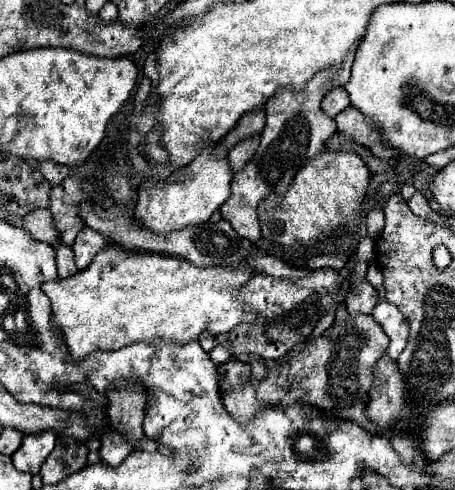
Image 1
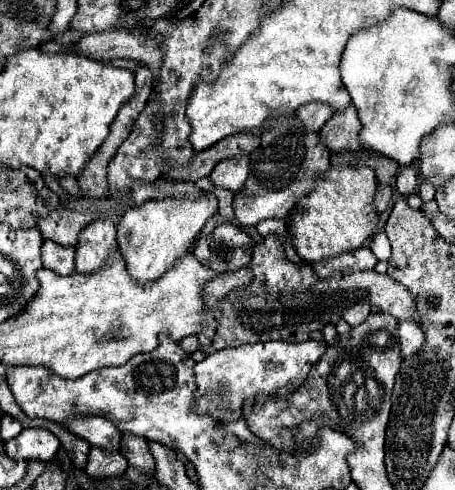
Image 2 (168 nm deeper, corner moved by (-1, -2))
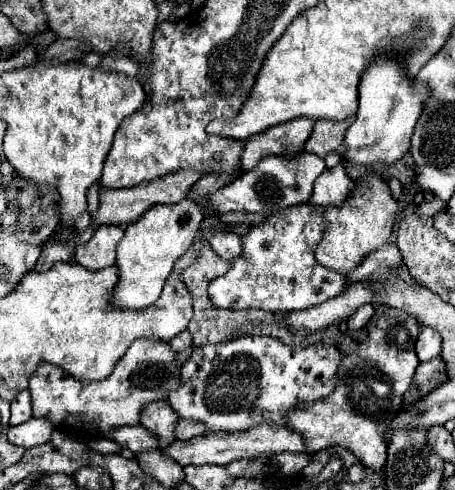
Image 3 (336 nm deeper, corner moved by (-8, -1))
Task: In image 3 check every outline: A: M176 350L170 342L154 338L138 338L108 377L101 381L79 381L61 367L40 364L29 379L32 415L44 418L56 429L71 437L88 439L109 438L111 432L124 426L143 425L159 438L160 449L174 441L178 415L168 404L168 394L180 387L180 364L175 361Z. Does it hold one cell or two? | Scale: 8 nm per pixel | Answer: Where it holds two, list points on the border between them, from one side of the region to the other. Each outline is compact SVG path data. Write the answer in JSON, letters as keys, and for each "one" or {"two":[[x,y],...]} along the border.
{"A":{"two":[[166,400],[156,399],[149,401],[139,412],[139,422],[141,424]]}}

